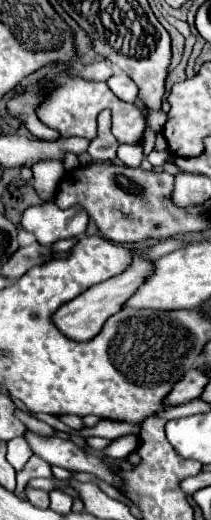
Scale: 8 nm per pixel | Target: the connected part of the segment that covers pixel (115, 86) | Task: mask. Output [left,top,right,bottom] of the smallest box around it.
[106,70,138,102]

